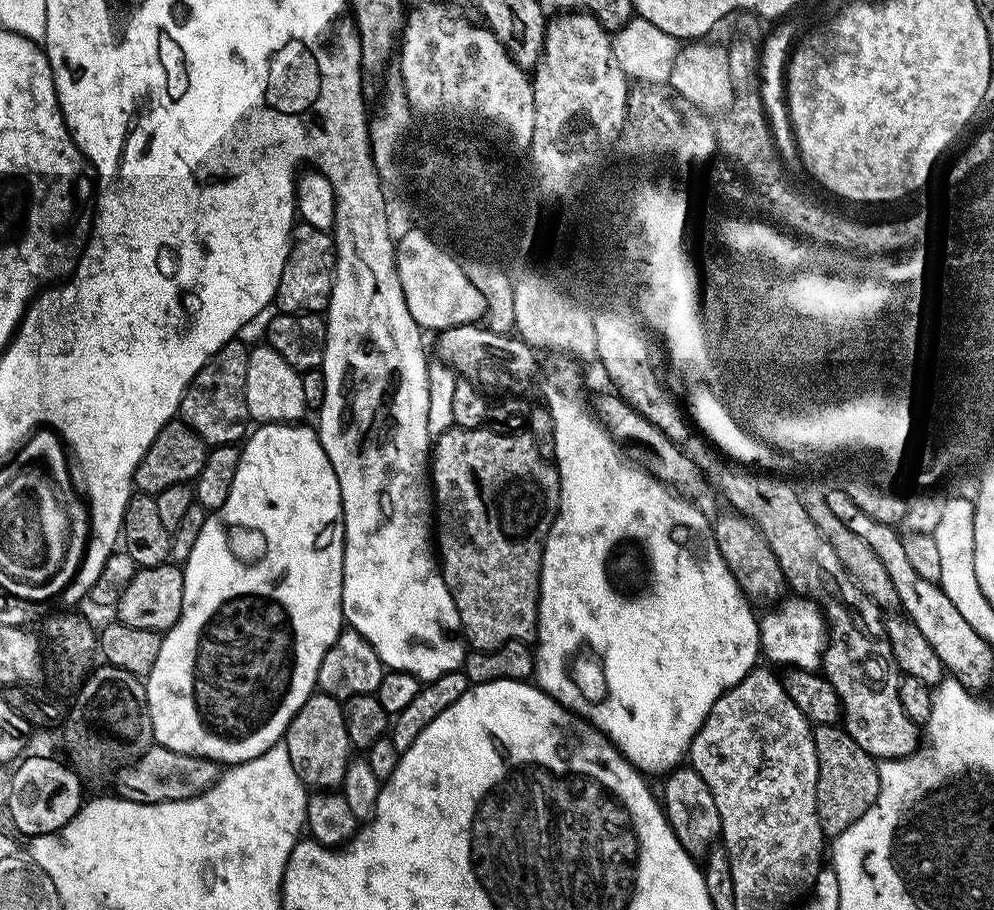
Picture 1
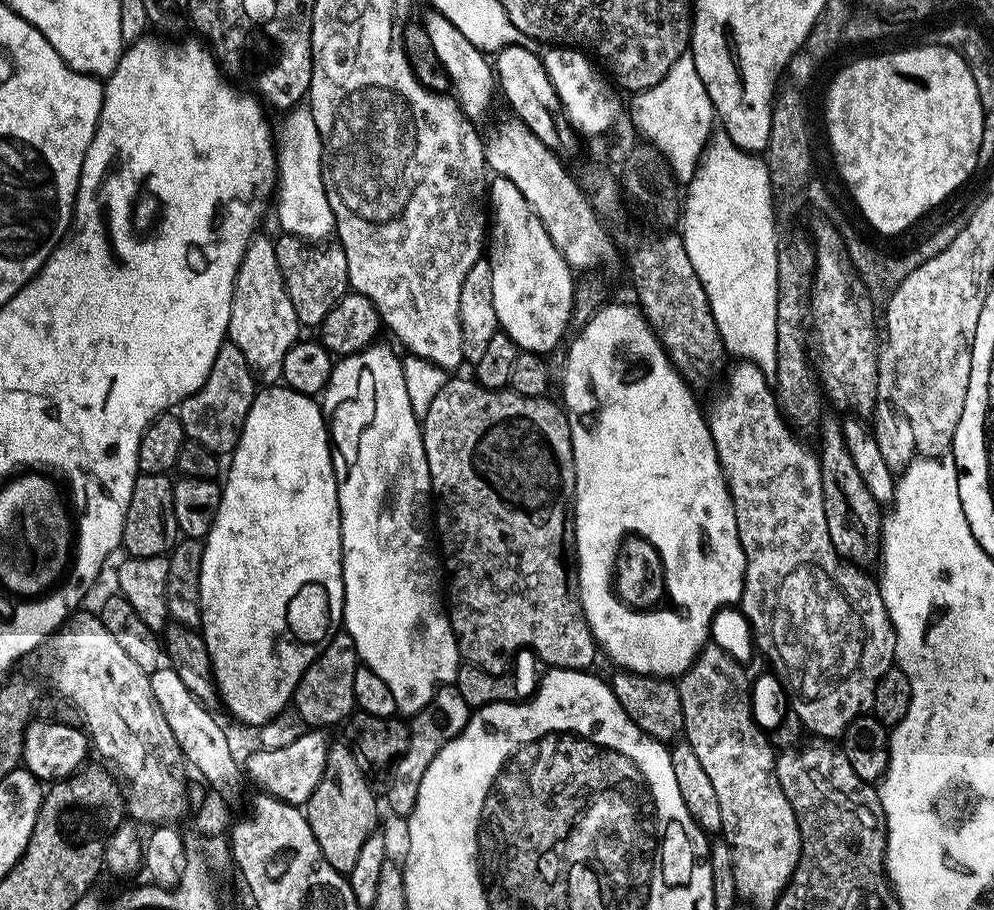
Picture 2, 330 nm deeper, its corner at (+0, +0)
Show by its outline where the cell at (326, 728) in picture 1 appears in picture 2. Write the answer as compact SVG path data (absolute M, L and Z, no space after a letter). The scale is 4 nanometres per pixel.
M344 742L333 743L326 754L326 770L306 805L310 830L314 830L314 838L318 838L322 854L326 854L326 862L345 874L352 869L358 853L362 851L362 842L377 831L376 796L368 780L351 747Z

